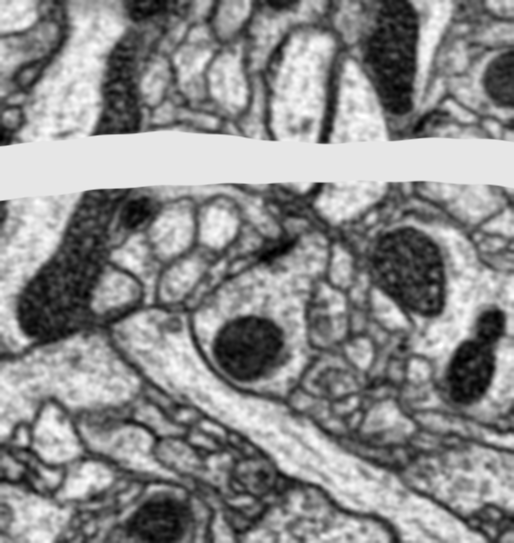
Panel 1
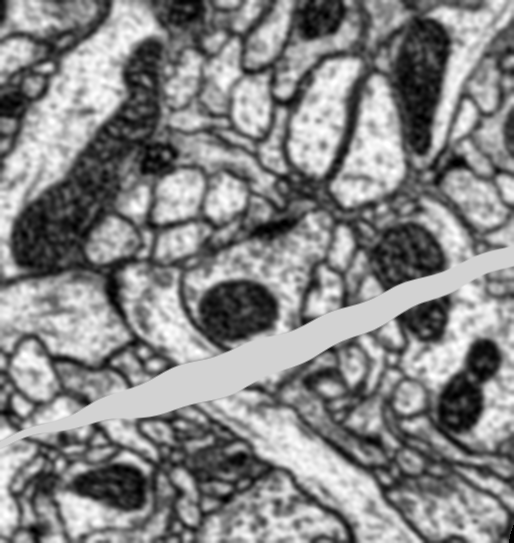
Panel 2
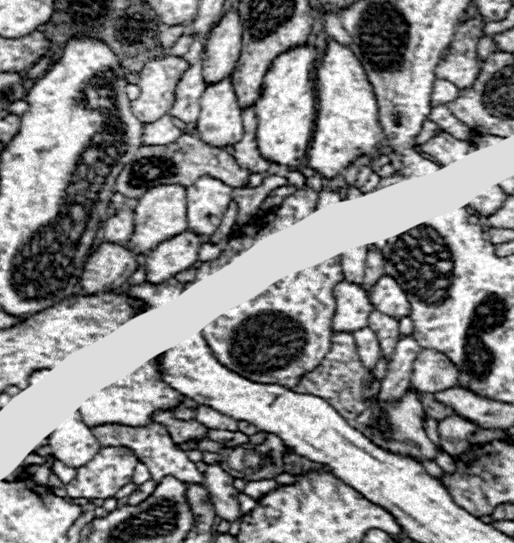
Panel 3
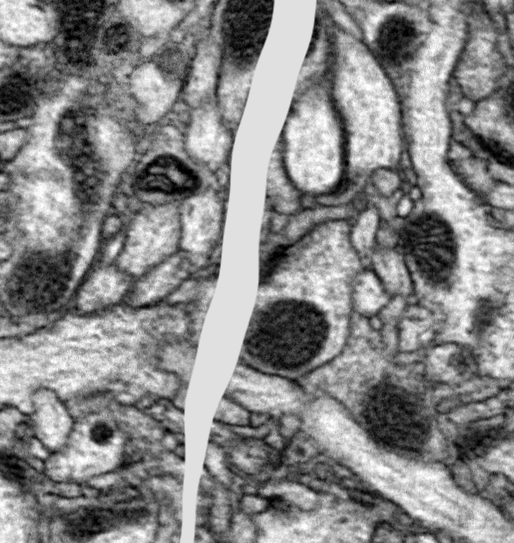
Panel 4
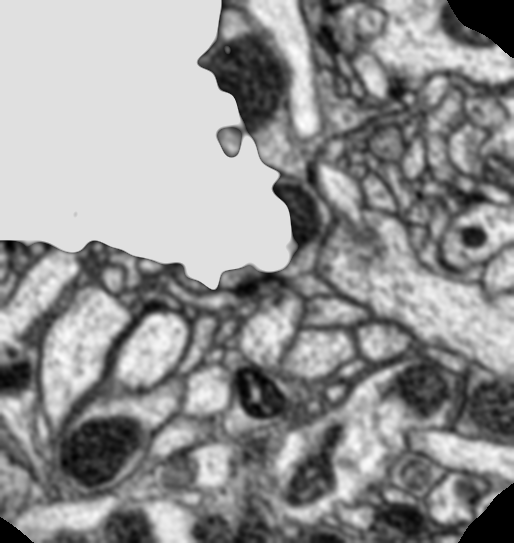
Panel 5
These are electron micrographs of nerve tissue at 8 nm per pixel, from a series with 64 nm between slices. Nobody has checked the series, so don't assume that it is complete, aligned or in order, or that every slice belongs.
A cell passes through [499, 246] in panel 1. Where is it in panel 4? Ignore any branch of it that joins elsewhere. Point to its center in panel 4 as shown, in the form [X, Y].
[509, 218]

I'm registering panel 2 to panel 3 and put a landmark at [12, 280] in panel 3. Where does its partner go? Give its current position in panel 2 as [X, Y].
[15, 238]

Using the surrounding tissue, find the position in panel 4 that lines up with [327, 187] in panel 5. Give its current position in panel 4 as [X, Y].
[274, 386]

